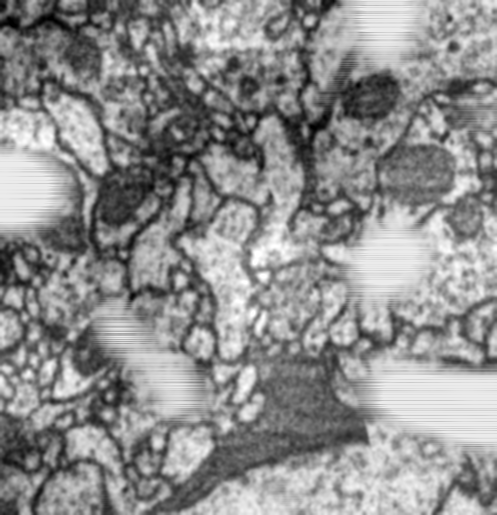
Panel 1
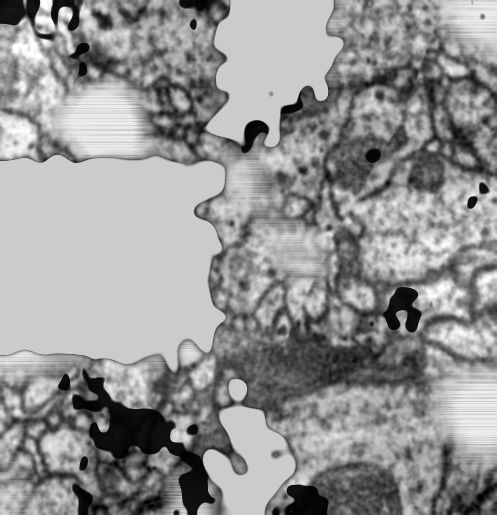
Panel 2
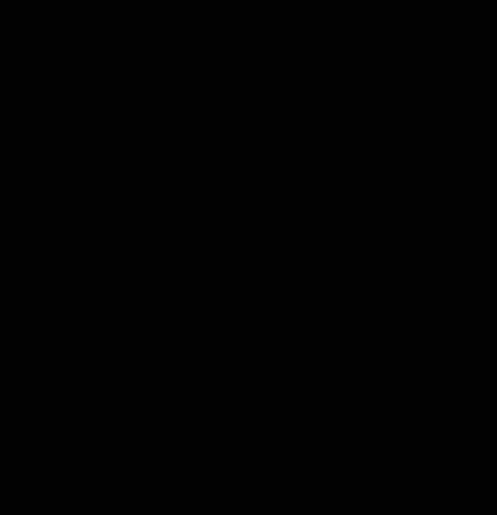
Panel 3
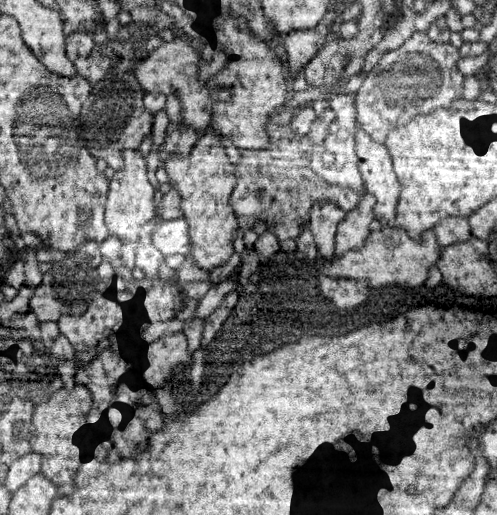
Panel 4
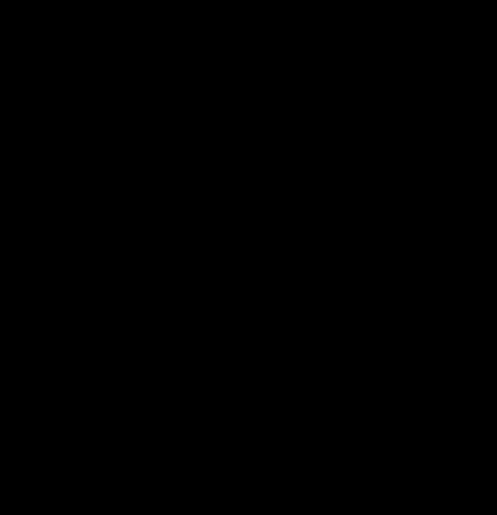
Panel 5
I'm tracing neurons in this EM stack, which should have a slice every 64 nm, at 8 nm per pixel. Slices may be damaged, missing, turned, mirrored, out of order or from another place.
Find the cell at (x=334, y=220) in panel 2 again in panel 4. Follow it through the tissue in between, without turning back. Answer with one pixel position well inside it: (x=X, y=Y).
(x=376, y=164)

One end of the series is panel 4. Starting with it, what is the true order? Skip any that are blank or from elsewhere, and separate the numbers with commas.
4, 1, 2

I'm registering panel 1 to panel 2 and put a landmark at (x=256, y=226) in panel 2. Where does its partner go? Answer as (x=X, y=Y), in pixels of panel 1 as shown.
(x=303, y=220)

